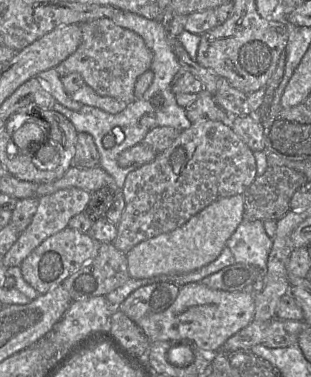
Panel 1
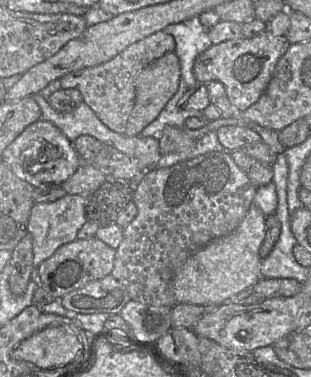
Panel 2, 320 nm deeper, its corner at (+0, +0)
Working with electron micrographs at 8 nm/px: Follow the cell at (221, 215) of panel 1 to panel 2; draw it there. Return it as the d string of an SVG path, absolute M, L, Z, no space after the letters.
M252 204L240 225L228 235L214 239L190 256L172 279L172 288L178 303L194 305L221 305L233 299L236 294L252 288L261 277L260 246L265 237L265 215Z

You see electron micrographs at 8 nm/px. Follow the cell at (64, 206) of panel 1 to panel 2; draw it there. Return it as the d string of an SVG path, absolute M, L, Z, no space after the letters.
M67 194L53 202L35 203L28 222L28 233L33 237L34 268L38 268L60 246L76 240L86 221L86 196Z

